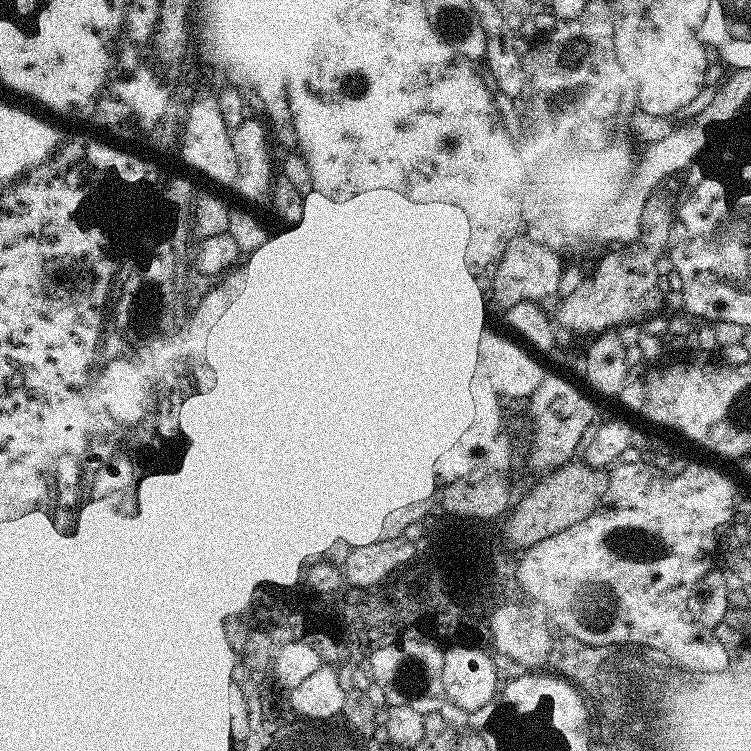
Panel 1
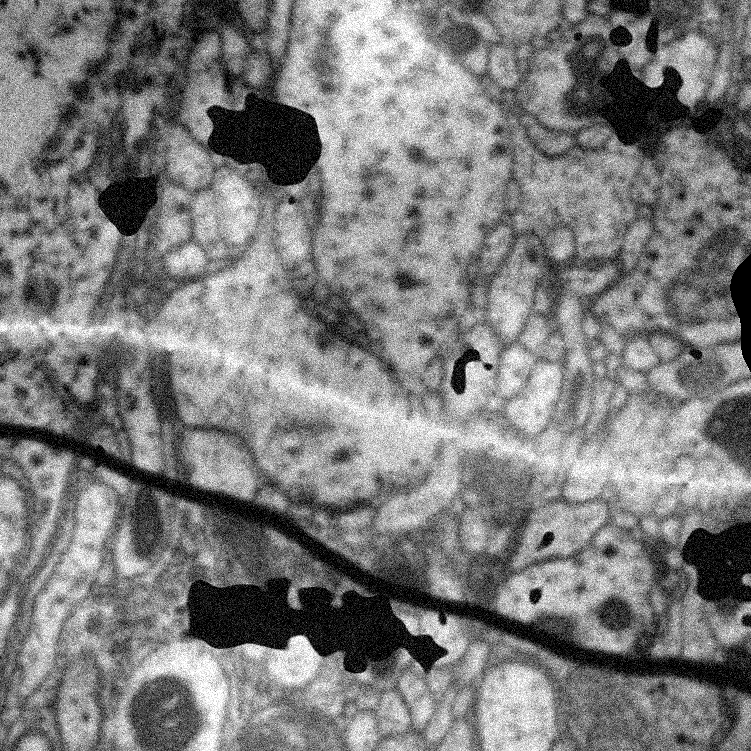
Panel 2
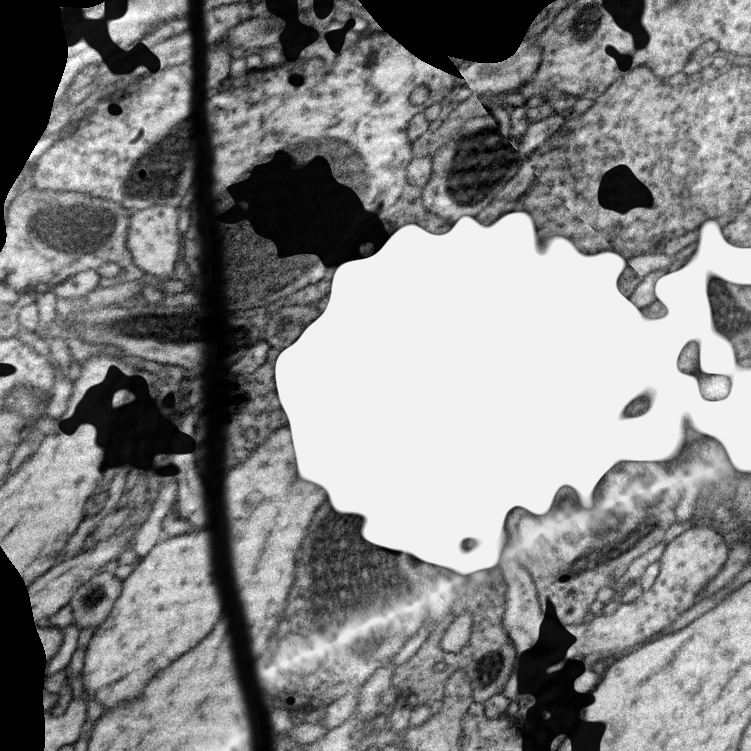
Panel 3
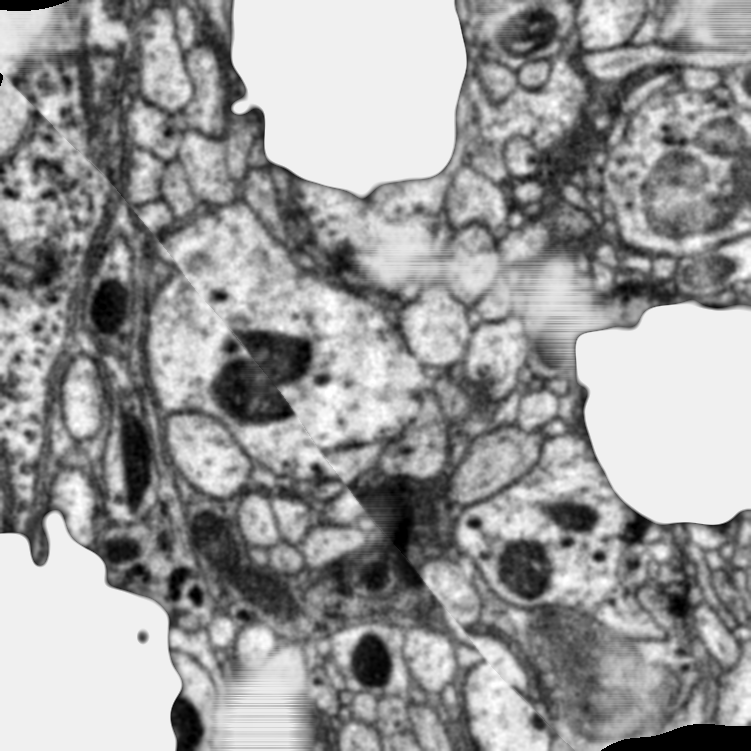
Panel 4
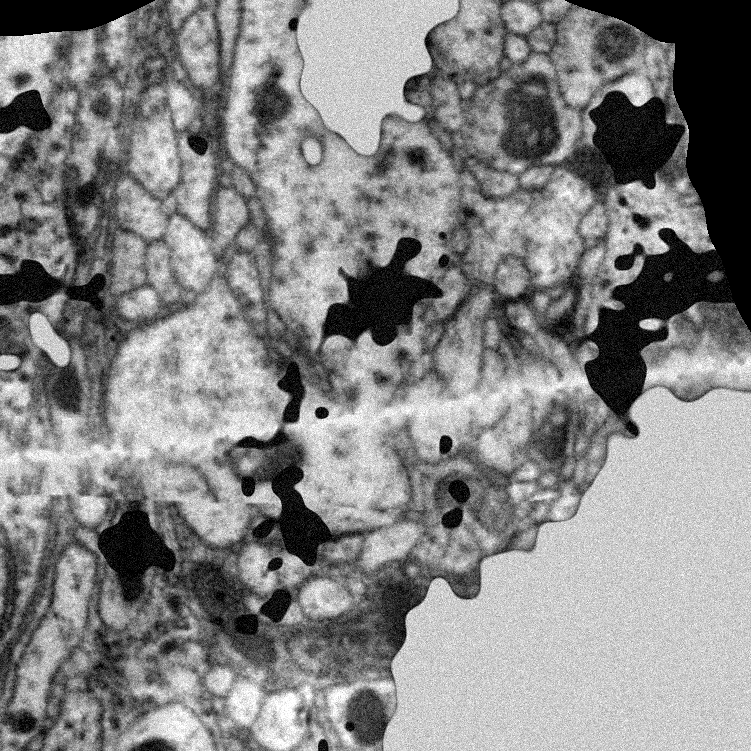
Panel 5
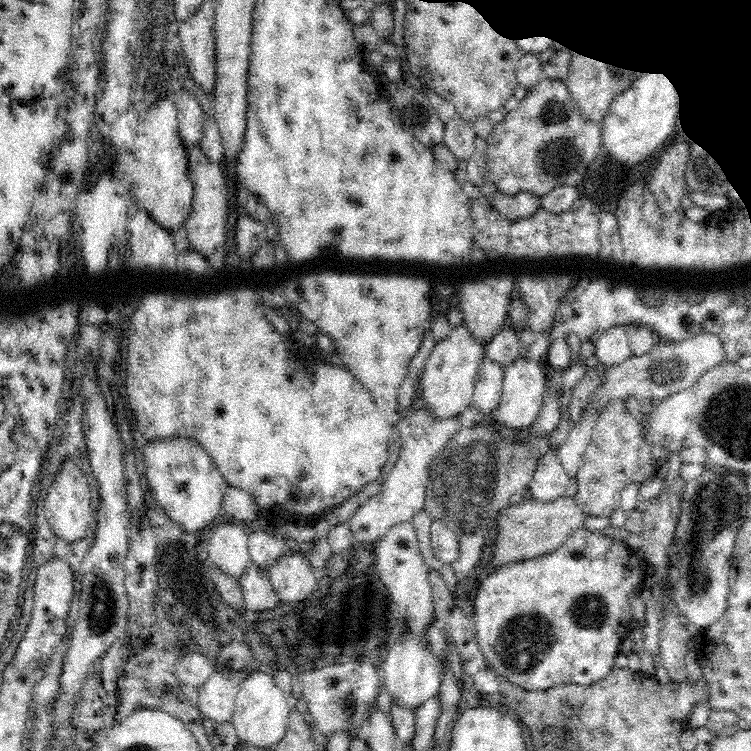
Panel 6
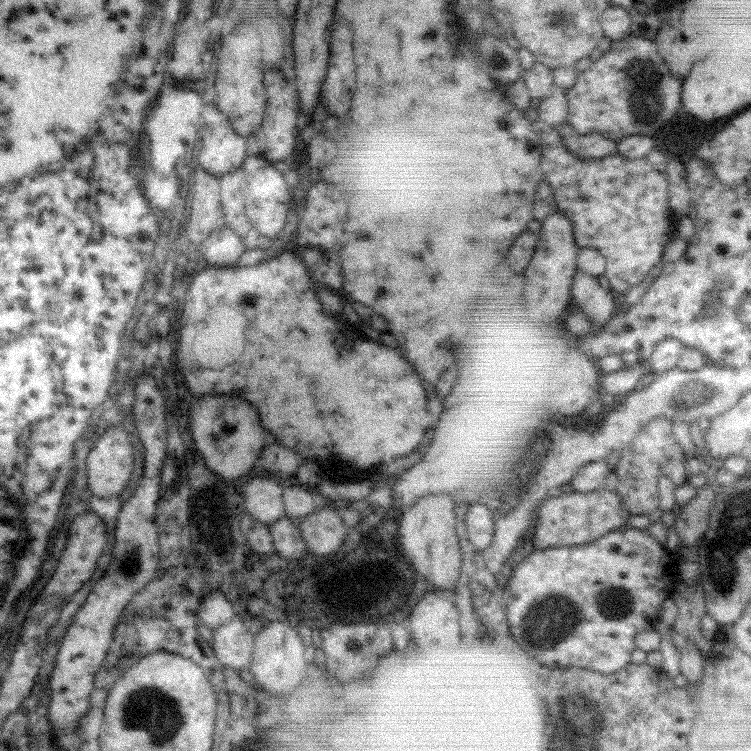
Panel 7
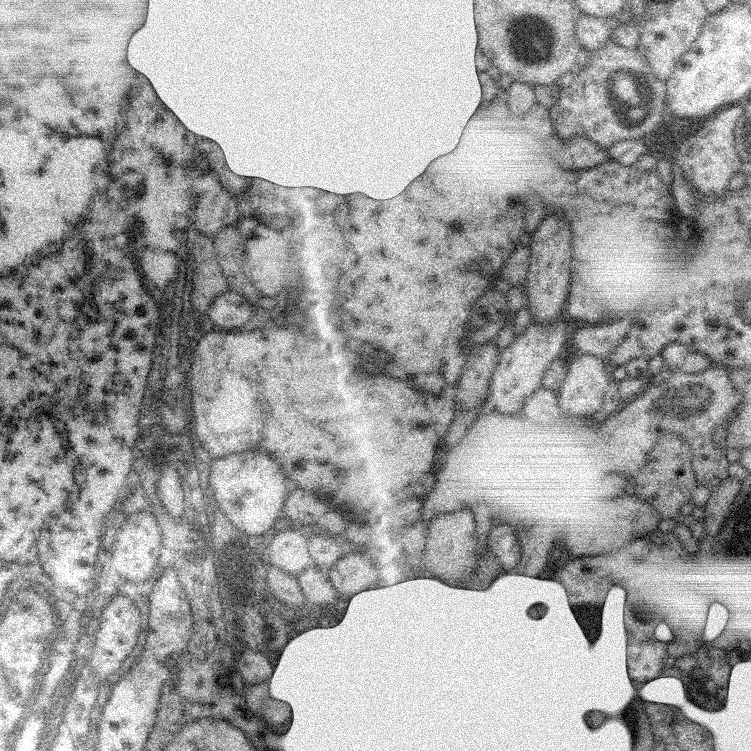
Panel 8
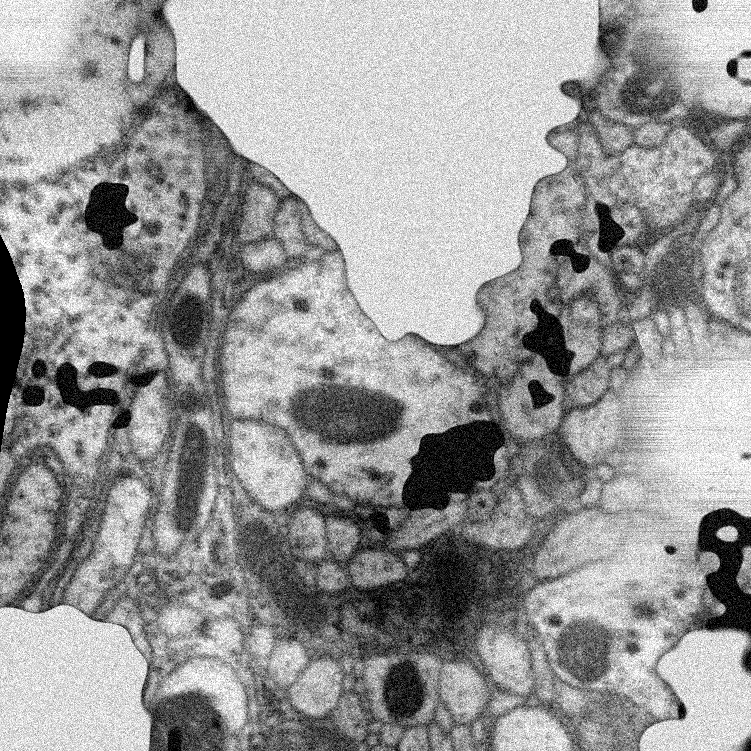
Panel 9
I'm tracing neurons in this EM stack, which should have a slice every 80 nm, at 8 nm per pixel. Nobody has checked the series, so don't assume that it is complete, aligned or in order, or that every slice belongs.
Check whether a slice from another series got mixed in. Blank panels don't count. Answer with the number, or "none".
3

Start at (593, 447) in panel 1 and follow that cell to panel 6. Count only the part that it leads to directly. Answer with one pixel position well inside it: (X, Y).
(550, 482)

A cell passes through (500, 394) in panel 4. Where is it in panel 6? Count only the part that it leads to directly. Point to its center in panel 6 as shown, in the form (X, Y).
(524, 384)

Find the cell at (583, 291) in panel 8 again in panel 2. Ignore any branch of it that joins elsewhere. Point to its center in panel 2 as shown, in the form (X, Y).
(574, 408)

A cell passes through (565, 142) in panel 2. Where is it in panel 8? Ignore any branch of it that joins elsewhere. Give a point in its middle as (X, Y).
(578, 152)

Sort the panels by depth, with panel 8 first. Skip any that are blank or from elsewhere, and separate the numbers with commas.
8, 7, 6, 2, 5, 9, 4, 1

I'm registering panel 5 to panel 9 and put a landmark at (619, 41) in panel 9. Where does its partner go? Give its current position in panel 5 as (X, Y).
(489, 91)

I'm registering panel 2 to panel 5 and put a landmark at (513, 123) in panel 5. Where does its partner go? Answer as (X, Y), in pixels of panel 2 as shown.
(565, 85)

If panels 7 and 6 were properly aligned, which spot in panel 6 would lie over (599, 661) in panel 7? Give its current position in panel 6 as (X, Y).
(579, 670)

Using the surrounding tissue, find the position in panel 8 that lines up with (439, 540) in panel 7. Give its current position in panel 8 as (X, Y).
(462, 566)

